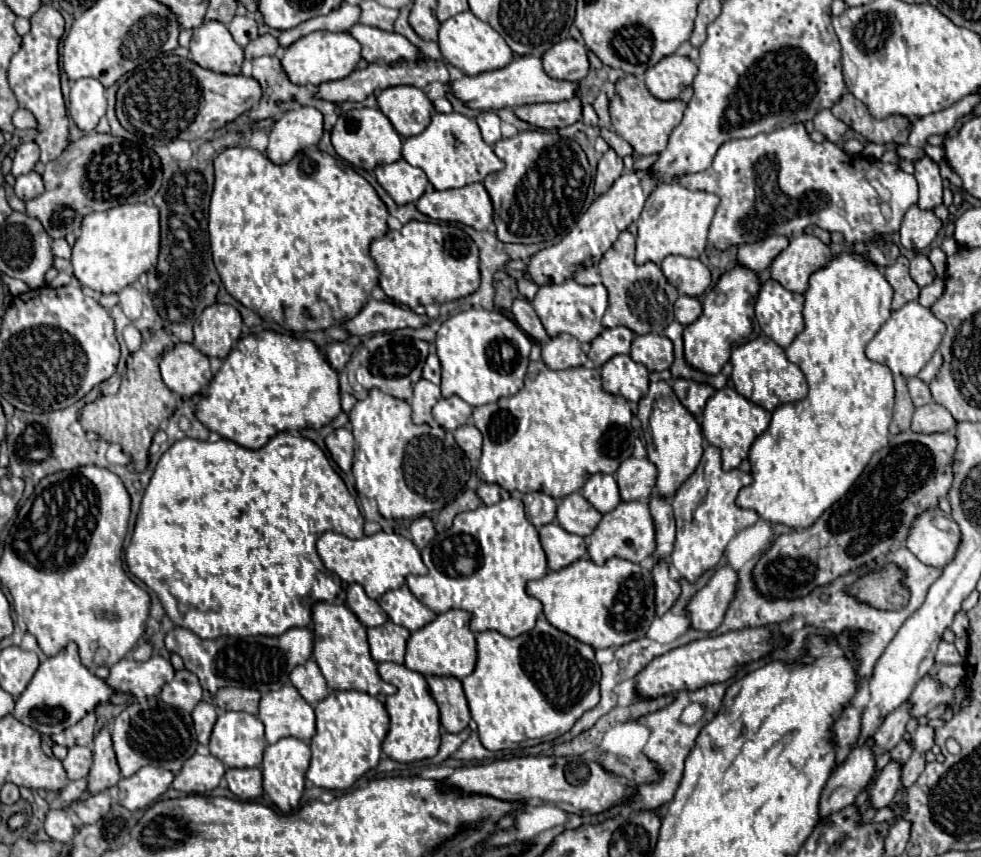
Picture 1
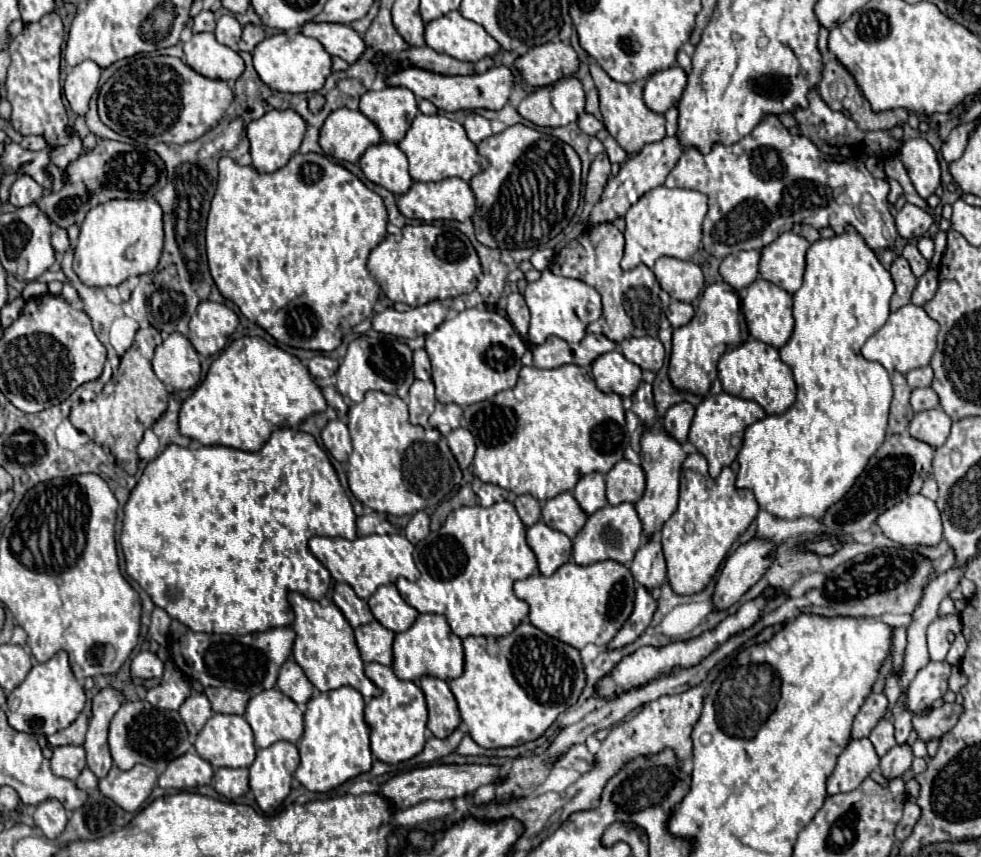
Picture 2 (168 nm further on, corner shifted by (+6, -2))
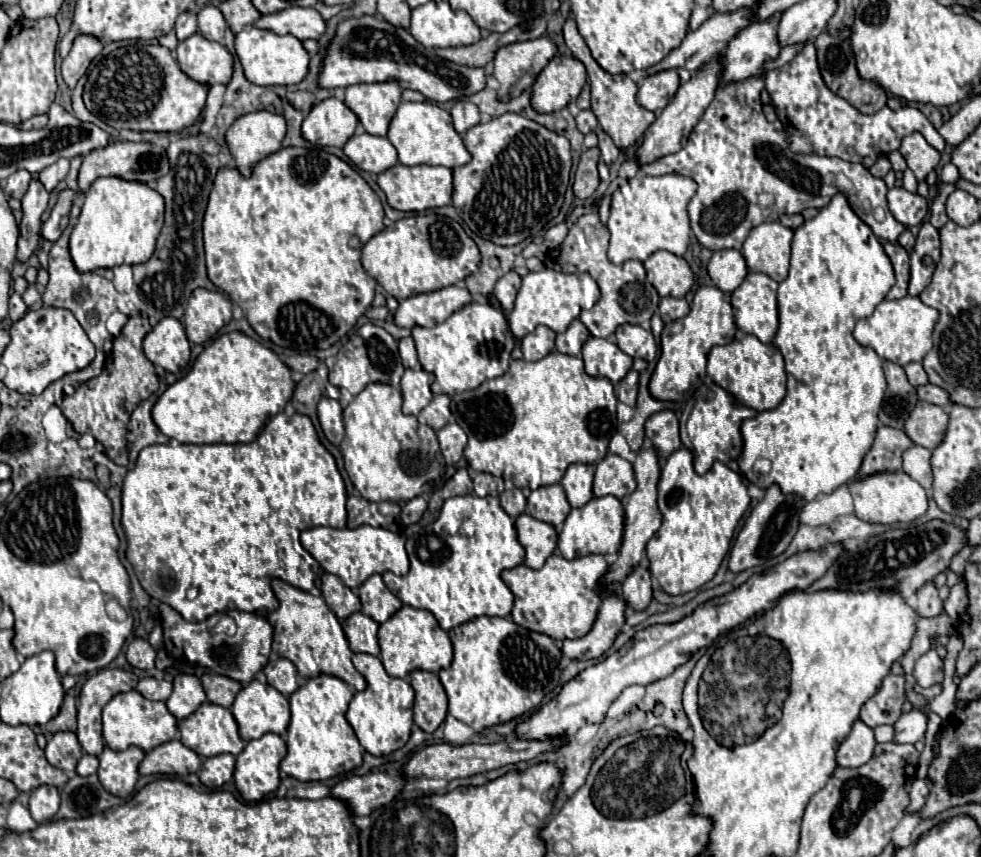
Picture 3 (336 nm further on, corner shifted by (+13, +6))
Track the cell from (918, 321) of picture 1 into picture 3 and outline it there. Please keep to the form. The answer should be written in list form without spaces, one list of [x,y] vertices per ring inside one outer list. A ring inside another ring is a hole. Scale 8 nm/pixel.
[[[904,296],[900,300],[884,300],[876,306],[870,318],[858,320],[854,328],[854,338],[858,344],[876,350],[884,360],[906,366],[910,362],[920,362],[932,348],[932,330],[938,320],[938,310],[922,304],[920,298]]]

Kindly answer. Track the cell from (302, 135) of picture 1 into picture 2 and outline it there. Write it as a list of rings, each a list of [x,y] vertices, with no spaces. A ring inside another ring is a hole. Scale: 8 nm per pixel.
[[[271,110],[265,116],[249,122],[245,134],[249,138],[249,148],[251,148],[251,160],[253,160],[251,166],[259,174],[267,174],[283,168],[289,162],[289,158],[299,150],[305,134],[305,122],[293,110]]]

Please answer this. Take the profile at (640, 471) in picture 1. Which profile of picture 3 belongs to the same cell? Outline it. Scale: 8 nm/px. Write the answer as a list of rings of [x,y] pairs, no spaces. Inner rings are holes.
[[[608,454],[602,462],[596,464],[594,476],[594,496],[616,496],[622,498],[634,492],[636,480],[632,464],[616,454]]]

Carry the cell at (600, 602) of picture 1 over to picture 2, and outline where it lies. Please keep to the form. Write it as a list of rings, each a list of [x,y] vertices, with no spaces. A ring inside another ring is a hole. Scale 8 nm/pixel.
[[[603,560],[591,566],[579,566],[575,562],[563,564],[555,574],[533,574],[525,580],[517,580],[515,596],[529,604],[529,622],[577,650],[587,644],[603,648],[629,618],[635,598],[635,580],[631,572],[615,562]]]

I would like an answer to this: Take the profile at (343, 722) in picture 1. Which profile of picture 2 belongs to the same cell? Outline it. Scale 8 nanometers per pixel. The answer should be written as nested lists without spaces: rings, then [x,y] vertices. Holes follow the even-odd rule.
[[[351,686],[319,692],[307,702],[307,710],[303,714],[305,732],[299,742],[301,764],[293,774],[307,790],[329,792],[343,782],[371,770],[373,756],[369,748],[369,728],[363,720],[363,710],[363,696]]]

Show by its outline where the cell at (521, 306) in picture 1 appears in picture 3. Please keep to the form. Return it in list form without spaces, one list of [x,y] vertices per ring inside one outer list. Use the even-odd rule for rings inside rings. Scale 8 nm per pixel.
[[[508,272],[506,276],[502,276],[502,278],[496,282],[494,296],[496,296],[498,302],[502,304],[504,314],[510,314],[510,312],[512,312],[514,300],[516,300],[516,294],[518,294],[518,288],[520,288],[520,276],[518,276],[516,272]]]

